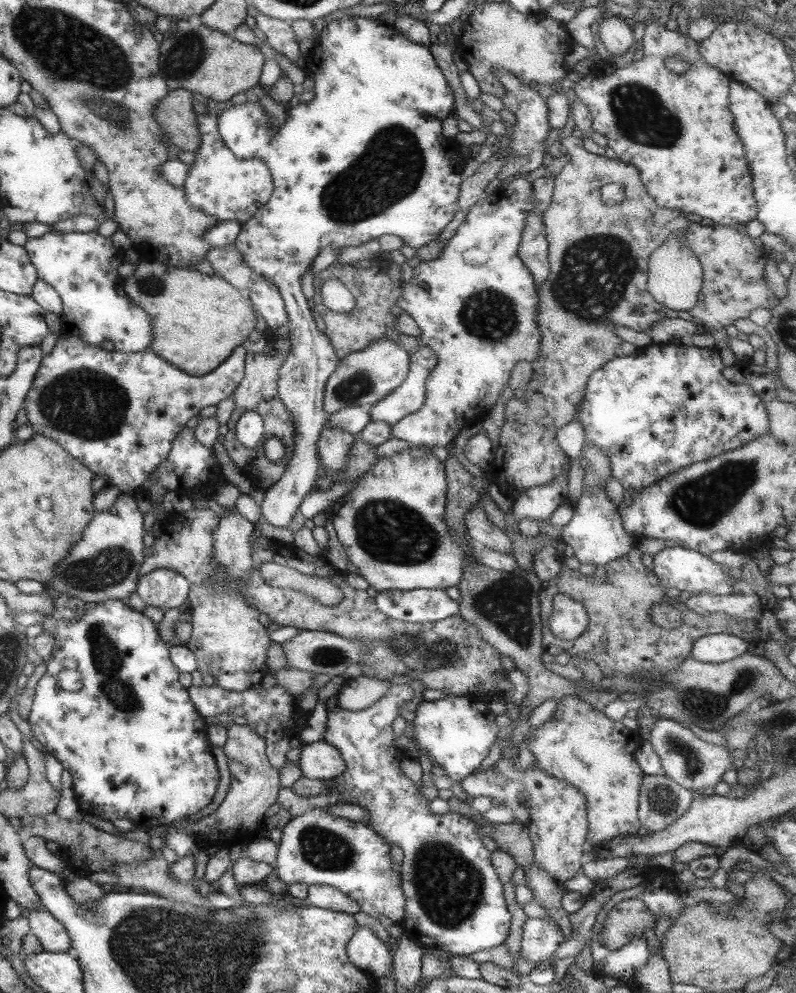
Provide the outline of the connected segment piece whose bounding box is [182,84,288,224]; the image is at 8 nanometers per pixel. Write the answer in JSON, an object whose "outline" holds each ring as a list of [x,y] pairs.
{"outline":[[[258,84],[248,88],[245,92],[234,94],[233,98],[229,98],[225,102],[205,100],[207,112],[203,115],[197,114],[197,118],[195,118],[196,131],[200,134],[201,142],[194,150],[194,160],[192,164],[188,165],[187,178],[182,187],[185,200],[195,210],[213,216],[217,221],[234,220],[243,224],[269,200],[274,187],[267,165],[261,159],[235,158],[234,154],[227,150],[215,126],[217,118],[223,110],[244,102],[256,102],[269,116],[271,131],[278,129],[287,119],[288,106],[273,102],[269,94],[270,90],[271,88]]]}

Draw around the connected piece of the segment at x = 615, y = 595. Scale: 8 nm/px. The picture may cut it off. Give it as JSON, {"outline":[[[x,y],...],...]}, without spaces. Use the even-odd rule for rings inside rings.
{"outline":[[[631,548],[623,557],[609,562],[605,566],[606,574],[605,581],[597,581],[592,576],[583,576],[578,570],[569,570],[565,564],[561,563],[561,570],[557,577],[551,581],[540,584],[540,592],[538,595],[538,604],[540,605],[538,615],[540,617],[540,631],[542,634],[542,648],[543,652],[552,656],[557,656],[561,652],[569,654],[571,657],[579,657],[584,660],[590,660],[595,663],[603,676],[608,677],[615,673],[621,673],[632,677],[639,670],[647,670],[647,672],[671,672],[673,668],[679,666],[679,662],[687,660],[689,656],[689,649],[693,646],[695,640],[701,636],[708,634],[717,634],[719,632],[728,632],[730,635],[738,636],[743,640],[752,640],[758,638],[756,635],[751,637],[750,632],[756,630],[758,619],[749,621],[733,621],[729,616],[722,612],[709,614],[706,616],[699,616],[691,612],[685,604],[679,602],[677,598],[668,598],[665,594],[665,589],[655,577],[652,576],[651,571],[645,570],[641,562],[642,553],[637,548]],[[555,594],[567,596],[575,603],[579,603],[582,608],[586,609],[588,616],[586,629],[579,634],[578,638],[573,640],[561,641],[555,635],[551,634],[548,628],[548,620],[552,612],[552,598]],[[665,603],[665,605],[672,606],[680,616],[680,625],[671,630],[663,630],[657,628],[654,622],[650,619],[650,608],[655,604]]]}

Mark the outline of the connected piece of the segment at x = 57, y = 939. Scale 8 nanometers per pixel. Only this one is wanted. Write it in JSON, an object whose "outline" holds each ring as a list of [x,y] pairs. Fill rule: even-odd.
{"outline":[[[41,904],[28,912],[28,930],[39,941],[43,951],[70,952],[65,927]]]}

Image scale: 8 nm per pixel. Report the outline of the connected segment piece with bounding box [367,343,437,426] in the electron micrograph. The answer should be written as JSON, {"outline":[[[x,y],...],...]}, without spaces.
{"outline":[[[420,343],[408,355],[409,364],[405,378],[397,388],[370,406],[367,410],[370,421],[380,420],[391,426],[421,408],[425,400],[424,382],[437,359],[429,348]]]}

